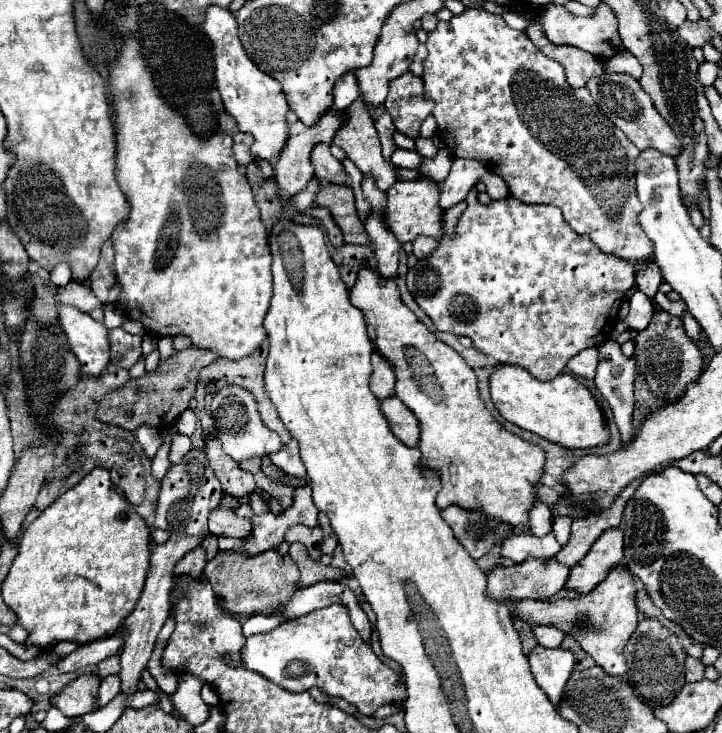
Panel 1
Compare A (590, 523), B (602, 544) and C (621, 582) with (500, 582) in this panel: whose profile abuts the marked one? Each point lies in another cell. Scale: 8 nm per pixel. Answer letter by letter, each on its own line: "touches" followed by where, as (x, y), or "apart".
A: touches (561, 562)
B: touches (568, 577)
C: touches (530, 599)

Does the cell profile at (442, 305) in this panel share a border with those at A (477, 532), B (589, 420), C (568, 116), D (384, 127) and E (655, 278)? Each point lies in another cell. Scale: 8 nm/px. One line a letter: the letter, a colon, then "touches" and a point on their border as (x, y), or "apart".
A: apart
B: touches (530, 372)
C: touches (574, 230)
D: apart
E: touches (634, 275)

